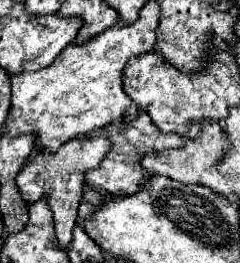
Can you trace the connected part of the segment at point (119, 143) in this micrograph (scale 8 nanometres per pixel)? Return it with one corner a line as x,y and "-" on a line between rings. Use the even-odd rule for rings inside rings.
140,113
140,117
136,117
134,121
130,121
128,125
124,123
112,123
106,125
100,131
92,131
88,133
88,137
98,137
98,135
108,135
112,139
112,149
110,153
104,157
104,161
98,165
98,169
92,169
86,173
86,183
94,185
98,191
102,193
110,193
110,195
134,195
138,193
144,183
152,177
142,165
142,157
146,157
152,151
162,151
166,147
182,147
184,145
184,137
180,137
178,133
162,133
156,129
156,125
152,123
152,119
148,117
148,113

